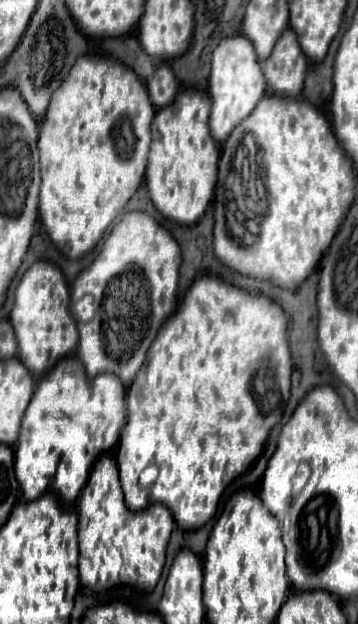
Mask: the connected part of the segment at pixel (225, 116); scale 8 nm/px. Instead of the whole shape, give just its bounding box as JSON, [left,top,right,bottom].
[209,34,265,144]

